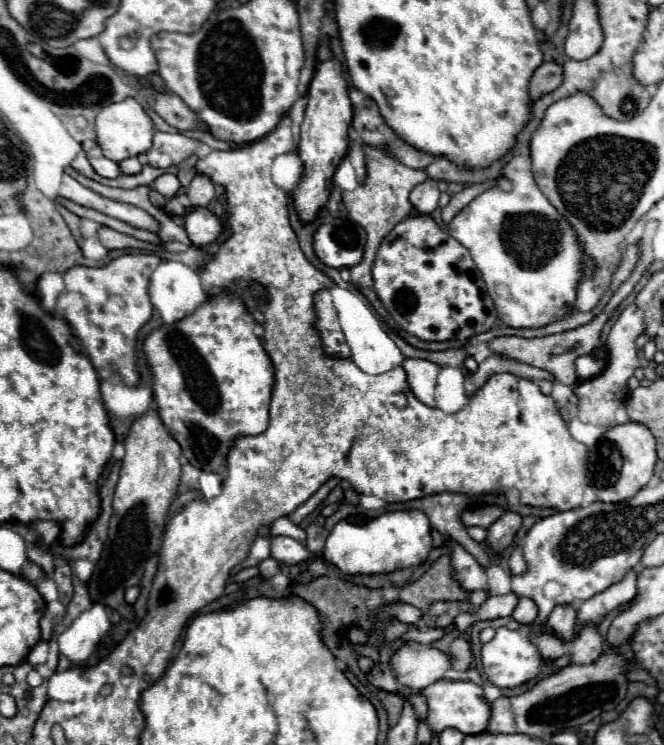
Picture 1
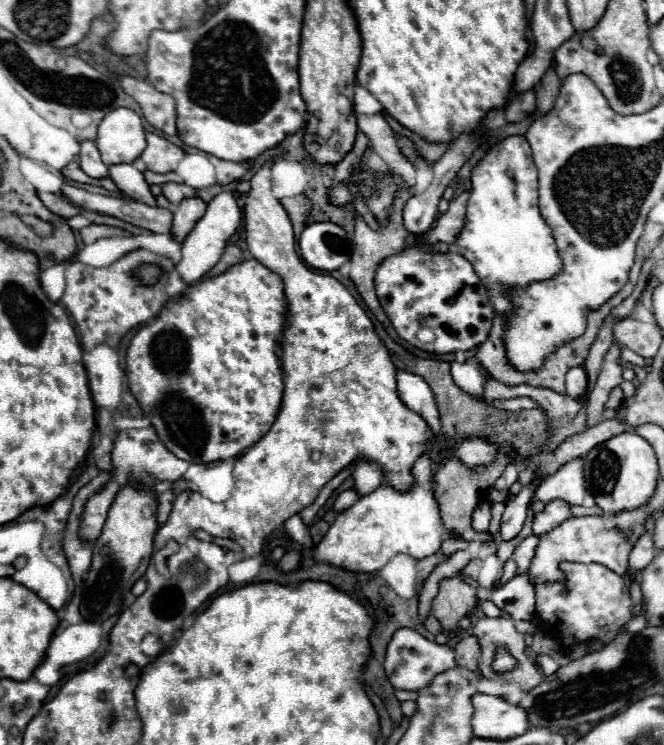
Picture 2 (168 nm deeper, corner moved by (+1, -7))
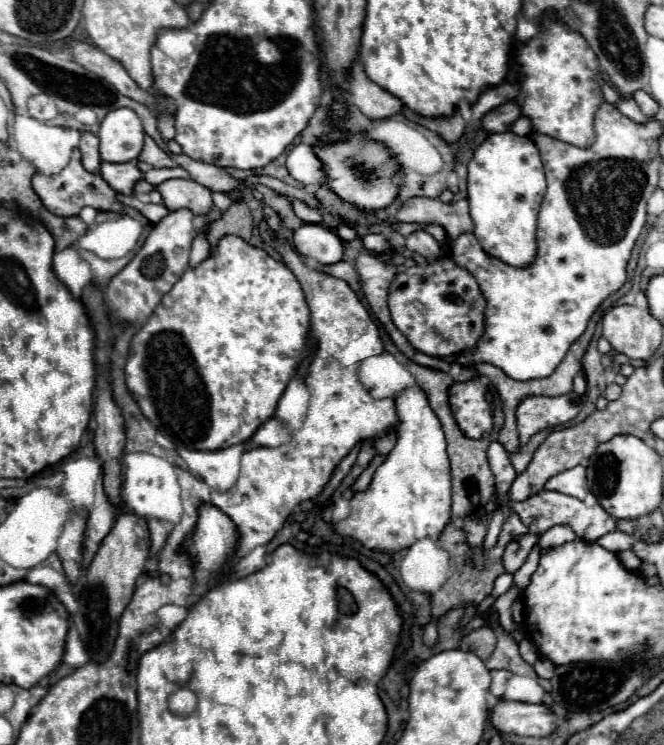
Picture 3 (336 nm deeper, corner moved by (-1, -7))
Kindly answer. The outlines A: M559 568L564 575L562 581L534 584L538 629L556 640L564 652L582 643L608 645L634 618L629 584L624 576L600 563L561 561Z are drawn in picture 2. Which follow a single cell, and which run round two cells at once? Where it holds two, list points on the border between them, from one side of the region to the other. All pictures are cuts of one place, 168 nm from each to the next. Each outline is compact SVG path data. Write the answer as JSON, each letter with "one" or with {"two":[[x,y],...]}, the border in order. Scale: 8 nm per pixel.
{"A":"one"}

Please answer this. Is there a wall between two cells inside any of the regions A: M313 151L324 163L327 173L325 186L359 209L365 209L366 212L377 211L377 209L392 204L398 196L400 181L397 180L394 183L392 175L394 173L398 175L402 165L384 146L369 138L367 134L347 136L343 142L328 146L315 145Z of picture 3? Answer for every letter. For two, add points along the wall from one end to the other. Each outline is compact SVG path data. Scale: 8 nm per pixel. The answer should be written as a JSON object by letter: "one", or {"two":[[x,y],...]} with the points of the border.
{"A":"one"}

